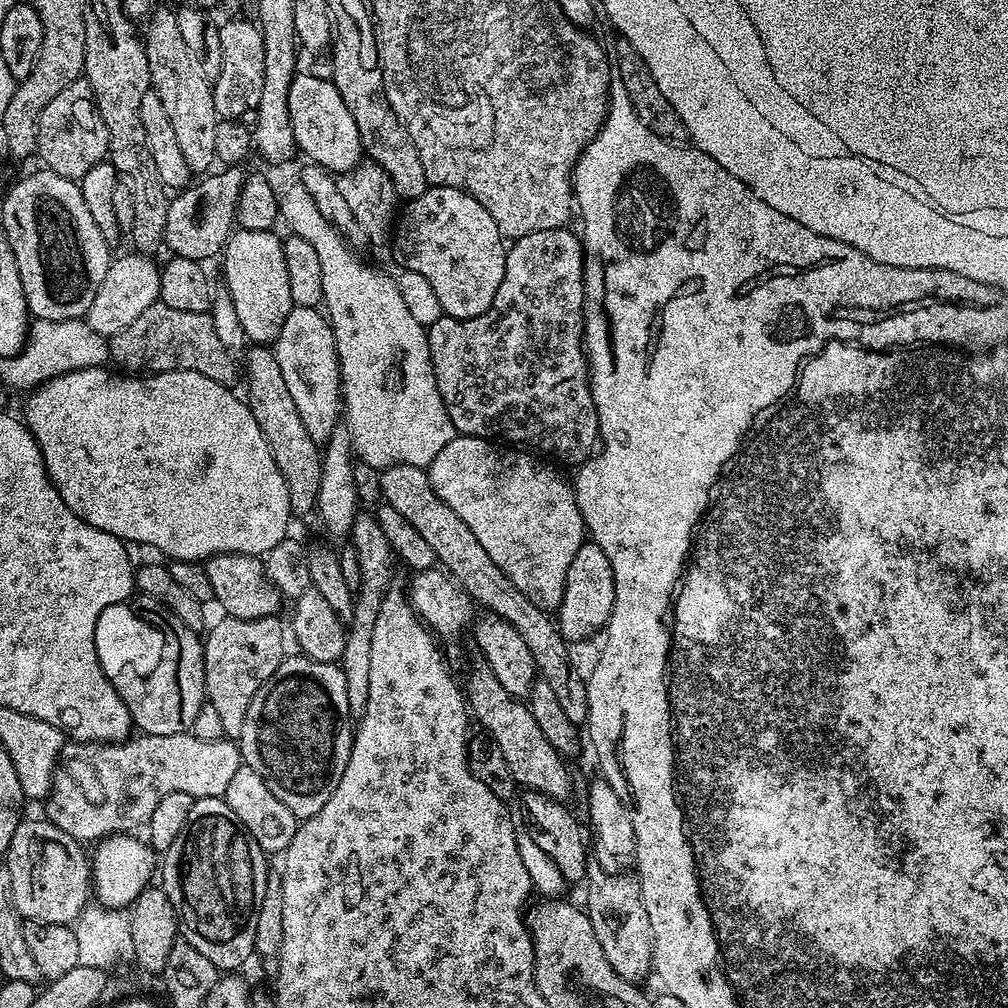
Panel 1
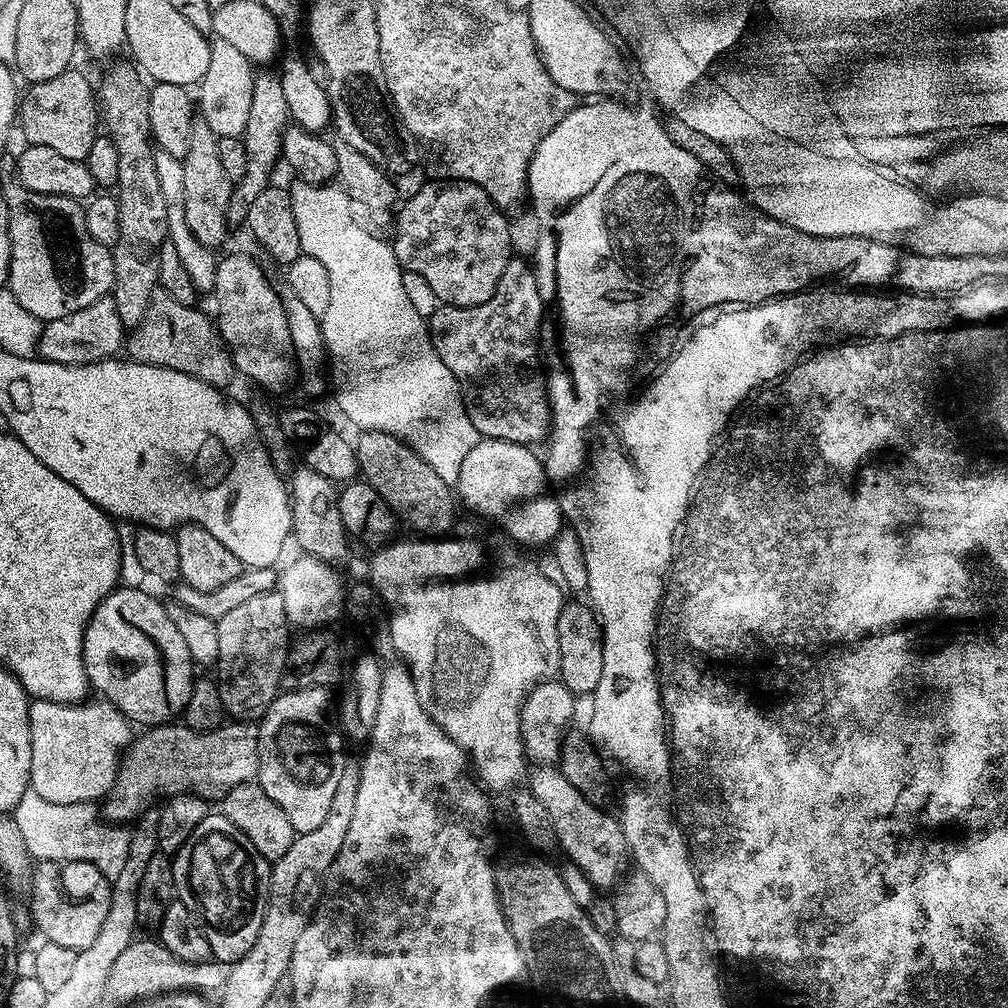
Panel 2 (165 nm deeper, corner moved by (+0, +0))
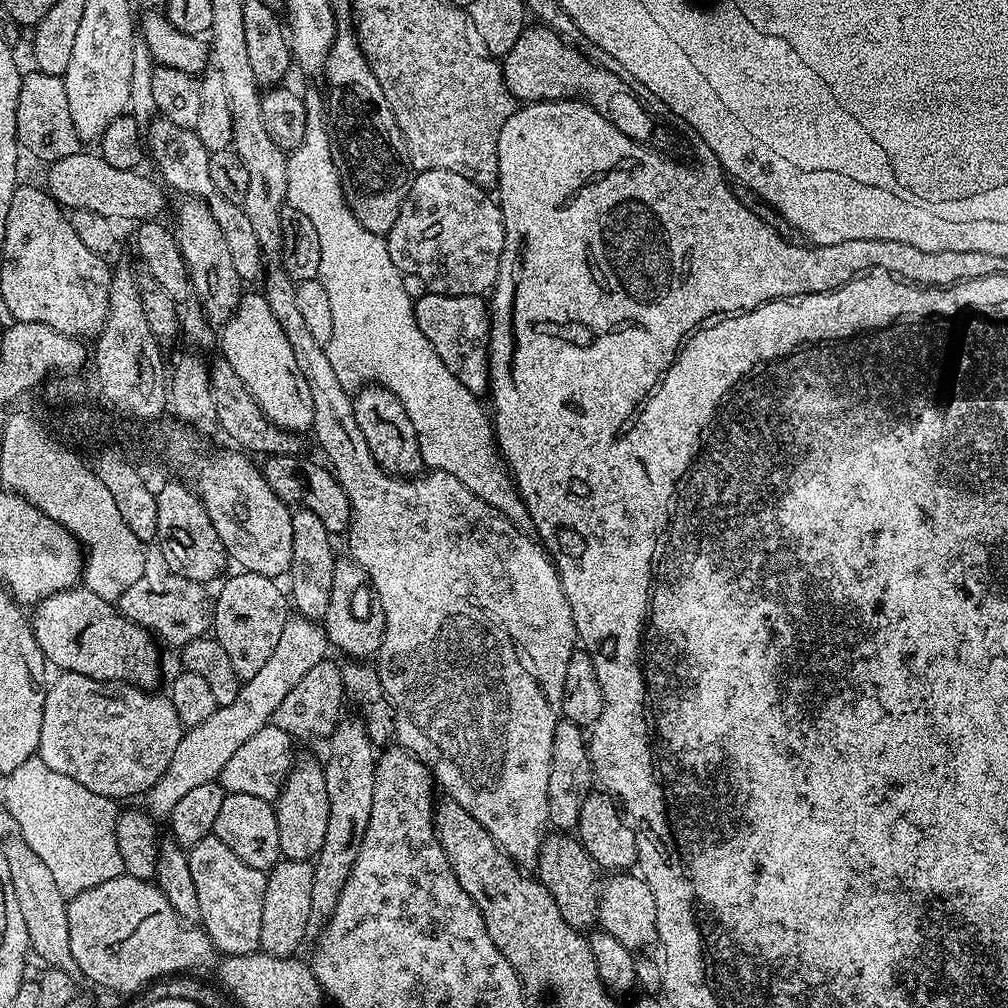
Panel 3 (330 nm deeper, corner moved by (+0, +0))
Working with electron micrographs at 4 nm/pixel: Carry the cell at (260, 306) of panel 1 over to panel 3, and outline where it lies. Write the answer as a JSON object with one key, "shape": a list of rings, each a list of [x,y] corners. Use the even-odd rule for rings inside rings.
{"shape":[[[245,291],[232,317],[219,329],[218,344],[219,340],[219,355],[234,366],[234,374],[242,378],[246,390],[250,390],[266,418],[287,432],[307,433],[314,418],[310,389],[306,387],[306,378],[302,378],[302,370],[298,370],[294,350],[290,350],[290,342],[282,326],[278,326],[278,318],[274,318],[274,310],[270,310],[270,302],[266,302],[264,295],[259,291]]]}

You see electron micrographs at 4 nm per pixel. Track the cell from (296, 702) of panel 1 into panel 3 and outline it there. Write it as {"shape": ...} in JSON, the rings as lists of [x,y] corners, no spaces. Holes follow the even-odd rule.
{"shape":[[[297,759],[284,779],[284,788],[274,801],[278,818],[280,855],[286,860],[311,861],[326,842],[326,821],[330,819],[330,802],[326,798],[326,778],[321,761]]]}

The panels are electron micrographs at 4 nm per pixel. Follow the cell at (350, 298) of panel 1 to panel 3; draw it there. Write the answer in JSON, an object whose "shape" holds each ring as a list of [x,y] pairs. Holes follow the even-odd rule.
{"shape":[[[316,88],[303,89],[302,95],[306,106],[306,134],[302,134],[302,142],[298,147],[287,153],[286,194],[288,198],[286,204],[287,207],[294,210],[302,210],[302,214],[306,214],[306,218],[310,218],[314,230],[318,230],[318,246],[320,247],[320,274],[318,279],[321,286],[326,290],[326,295],[330,298],[330,315],[334,318],[334,334],[330,334],[330,342],[326,347],[330,358],[330,366],[334,366],[334,374],[338,374],[338,382],[342,382],[342,386],[349,390],[359,390],[365,386],[379,386],[394,393],[402,402],[406,414],[410,414],[410,422],[414,422],[414,434],[418,434],[418,446],[425,465],[438,472],[454,474],[454,478],[458,478],[458,482],[462,482],[462,486],[466,486],[466,490],[470,490],[470,494],[478,494],[478,498],[482,498],[482,502],[494,506],[494,510],[498,510],[506,518],[516,521],[518,527],[527,529],[530,524],[528,508],[520,500],[520,493],[516,491],[509,473],[502,463],[502,457],[496,447],[494,424],[486,408],[486,413],[484,413],[484,408],[480,405],[482,403],[481,397],[475,396],[470,390],[466,390],[466,386],[462,386],[462,382],[458,382],[458,378],[454,378],[454,374],[450,374],[450,370],[446,370],[446,362],[442,362],[442,358],[438,358],[438,350],[434,350],[434,346],[430,346],[426,334],[422,334],[422,330],[418,330],[418,322],[414,318],[414,310],[412,309],[414,301],[410,298],[410,294],[406,294],[403,275],[398,270],[398,266],[394,266],[394,262],[390,258],[387,239],[366,230],[366,226],[362,226],[362,222],[358,222],[358,218],[354,218],[354,214],[348,209],[348,203],[340,185],[338,166],[334,166],[334,158],[332,157],[332,139],[328,133],[325,97],[322,95],[321,89],[319,92]]]}

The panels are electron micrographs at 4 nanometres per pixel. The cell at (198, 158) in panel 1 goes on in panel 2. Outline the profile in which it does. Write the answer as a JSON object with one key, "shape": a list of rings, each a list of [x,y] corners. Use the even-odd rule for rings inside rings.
{"shape":[[[193,122],[189,126],[190,146],[184,155],[182,170],[182,190],[186,202],[186,226],[190,226],[190,234],[198,238],[202,246],[216,250],[228,236],[228,203],[232,197],[234,181],[226,178],[222,171],[222,162],[218,162],[218,137],[203,122]]]}

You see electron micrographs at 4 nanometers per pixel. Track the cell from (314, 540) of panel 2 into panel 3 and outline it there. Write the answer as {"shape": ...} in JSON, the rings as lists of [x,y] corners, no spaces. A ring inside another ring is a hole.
{"shape":[[[351,558],[337,559],[333,566],[333,582],[330,585],[329,606],[322,619],[322,627],[328,634],[329,645],[333,649],[341,648],[348,655],[348,658],[375,657],[380,650],[380,643],[384,640],[384,616],[378,611],[376,597],[371,584],[368,583],[368,576]]]}

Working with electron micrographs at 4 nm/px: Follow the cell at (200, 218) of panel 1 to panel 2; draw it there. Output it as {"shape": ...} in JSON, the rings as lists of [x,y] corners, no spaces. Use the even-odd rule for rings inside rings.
{"shape":[[[260,70],[253,75],[254,88],[253,93],[250,94],[250,118],[246,118],[246,130],[242,137],[244,141],[244,149],[246,150],[246,172],[242,174],[242,178],[235,181],[232,189],[232,197],[228,203],[228,223],[236,226],[236,224],[243,225],[248,218],[248,211],[250,210],[250,202],[254,202],[254,198],[258,198],[258,194],[262,194],[262,190],[269,187],[270,180],[268,175],[272,172],[272,167],[275,166],[276,160],[281,159],[282,153],[280,150],[280,137],[284,134],[284,129],[289,127],[290,117],[288,114],[288,107],[286,106],[286,94],[282,94],[282,82],[279,75],[275,71],[264,72],[268,70]]]}

